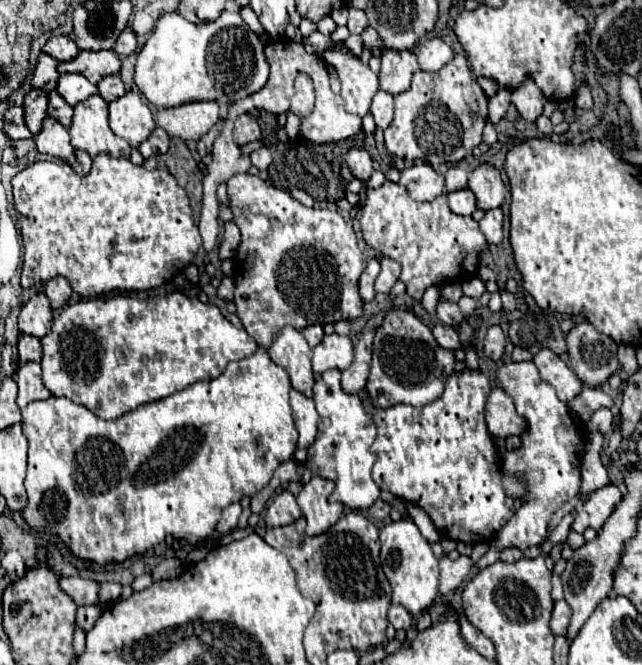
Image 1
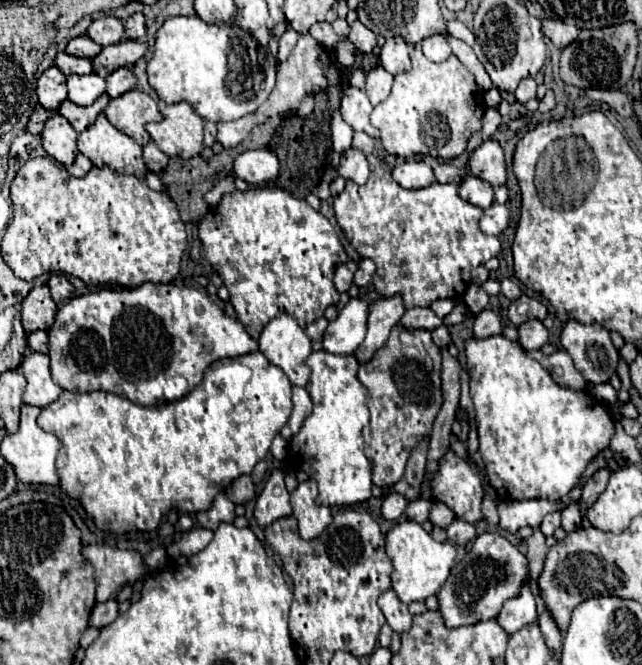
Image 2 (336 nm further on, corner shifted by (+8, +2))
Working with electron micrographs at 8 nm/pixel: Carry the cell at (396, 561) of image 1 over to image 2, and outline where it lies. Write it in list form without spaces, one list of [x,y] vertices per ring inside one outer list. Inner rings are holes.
[[[402,520],[394,524],[394,528],[386,534],[386,554],[394,566],[392,590],[396,592],[400,602],[410,604],[414,600],[424,602],[428,596],[438,594],[452,570],[456,548],[450,542],[436,542],[428,532],[424,532],[420,524],[412,520]]]

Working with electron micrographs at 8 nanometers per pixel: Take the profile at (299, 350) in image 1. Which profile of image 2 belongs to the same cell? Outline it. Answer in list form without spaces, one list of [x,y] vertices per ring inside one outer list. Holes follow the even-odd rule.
[[[280,314],[272,318],[268,326],[264,326],[258,344],[260,352],[274,366],[282,368],[294,386],[306,386],[310,380],[306,358],[312,354],[312,344],[304,328],[300,328],[292,316]]]

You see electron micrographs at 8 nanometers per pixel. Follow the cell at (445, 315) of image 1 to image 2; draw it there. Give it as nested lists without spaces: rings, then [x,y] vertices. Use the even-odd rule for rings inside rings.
[[[492,336],[492,338],[470,338],[466,340],[466,358],[468,358],[468,364],[466,364],[466,372],[470,374],[470,394],[472,394],[472,400],[474,400],[474,410],[476,410],[476,424],[478,424],[478,438],[480,438],[480,454],[482,454],[482,460],[484,460],[484,468],[490,476],[490,484],[492,488],[496,490],[498,498],[500,500],[538,500],[538,498],[544,498],[544,500],[560,500],[564,494],[568,494],[582,478],[588,462],[598,454],[602,452],[608,444],[610,444],[610,436],[614,434],[614,420],[610,418],[610,414],[606,412],[606,408],[594,398],[594,396],[588,396],[586,392],[574,392],[570,388],[560,388],[550,372],[546,368],[540,366],[540,362],[536,362],[534,358],[530,358],[520,346],[518,342],[514,340],[508,340],[506,336]]]

